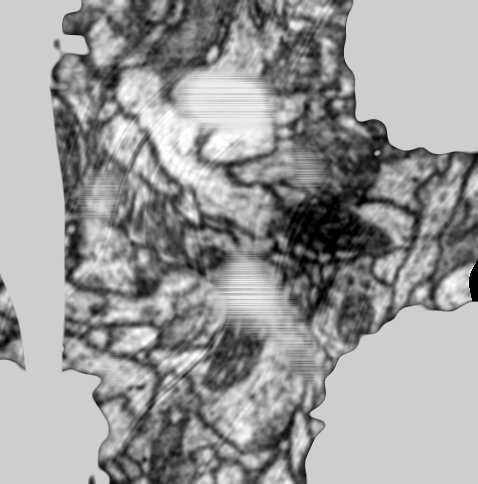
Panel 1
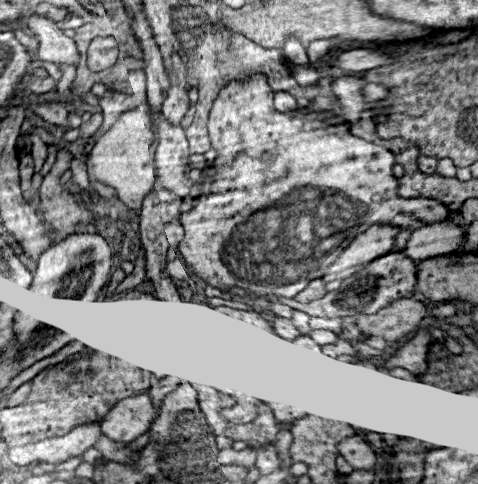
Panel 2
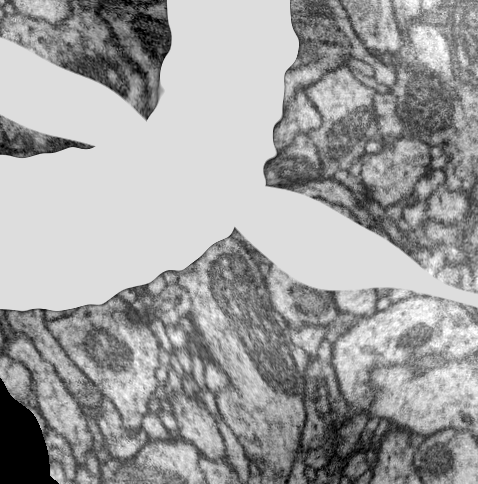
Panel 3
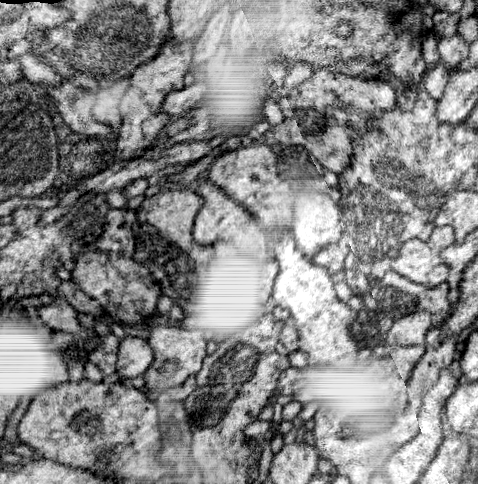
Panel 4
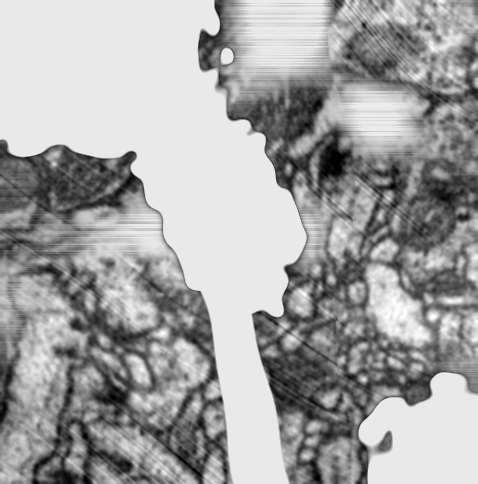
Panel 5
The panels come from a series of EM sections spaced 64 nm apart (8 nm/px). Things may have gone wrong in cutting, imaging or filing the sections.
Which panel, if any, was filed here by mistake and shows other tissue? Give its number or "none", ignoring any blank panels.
2

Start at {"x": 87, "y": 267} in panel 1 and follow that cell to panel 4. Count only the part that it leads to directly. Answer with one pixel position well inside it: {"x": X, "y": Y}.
{"x": 108, "y": 275}

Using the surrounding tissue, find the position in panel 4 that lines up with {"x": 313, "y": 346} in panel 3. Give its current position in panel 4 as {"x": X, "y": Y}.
{"x": 171, "y": 397}

